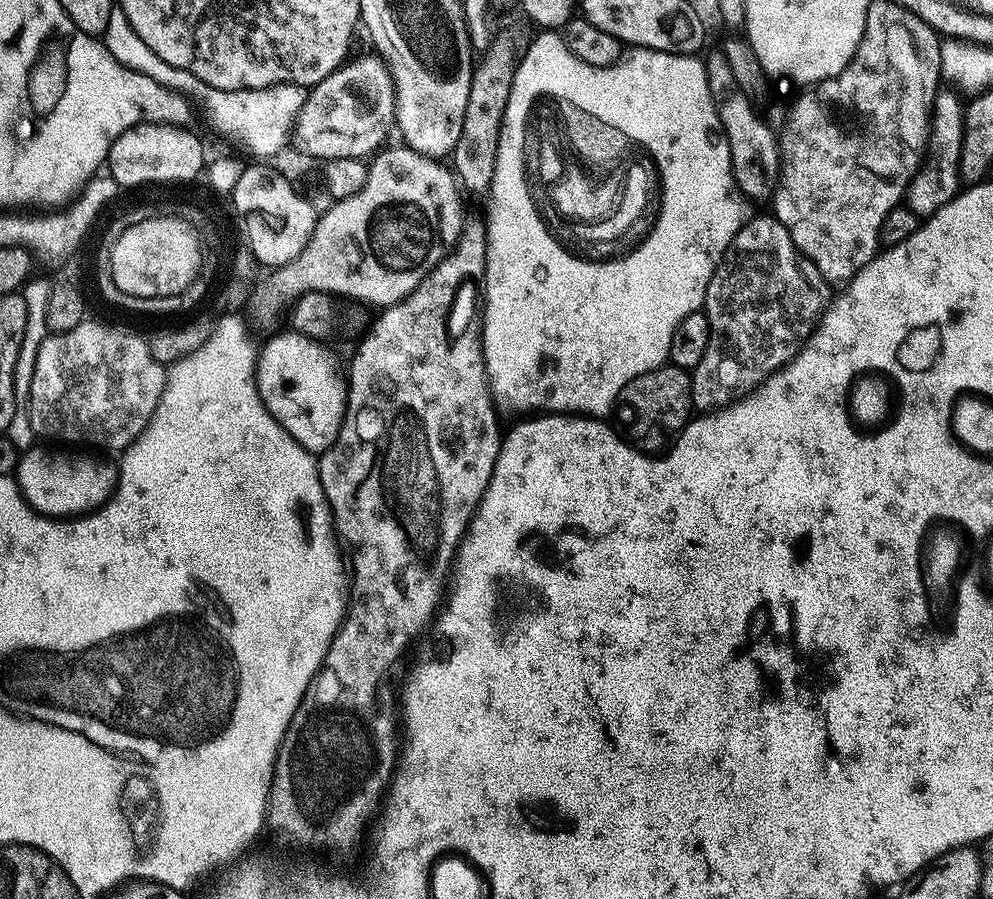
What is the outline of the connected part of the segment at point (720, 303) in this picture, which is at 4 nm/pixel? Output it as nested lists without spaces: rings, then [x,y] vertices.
[[[775,215],[756,216],[745,219],[742,230],[738,230],[738,234],[734,234],[734,242],[730,242],[730,246],[726,250],[726,254],[720,259],[720,265],[714,270],[714,274],[710,278],[710,286],[706,290],[706,298],[704,299],[703,312],[710,322],[710,342],[706,346],[706,354],[702,358],[702,362],[698,362],[696,368],[691,369],[692,377],[692,406],[696,410],[715,410],[725,408],[727,404],[732,404],[736,400],[741,400],[748,393],[754,391],[756,387],[772,375],[773,372],[783,368],[796,356],[800,351],[805,340],[812,335],[821,315],[822,309],[825,307],[824,287],[826,281],[820,272],[814,266],[814,262],[810,262],[806,257],[800,254],[800,251],[794,246],[794,242],[790,238],[790,234],[786,230],[786,226],[782,226],[782,222],[778,222]]]

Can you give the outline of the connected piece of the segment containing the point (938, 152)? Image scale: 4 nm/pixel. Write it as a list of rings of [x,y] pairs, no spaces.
[[[937,91],[936,100],[932,104],[932,122],[928,130],[928,147],[920,169],[914,174],[906,193],[906,207],[917,216],[927,218],[933,216],[946,202],[956,197],[961,191],[960,155],[962,154],[962,138],[964,137],[965,105],[954,96],[953,91]]]

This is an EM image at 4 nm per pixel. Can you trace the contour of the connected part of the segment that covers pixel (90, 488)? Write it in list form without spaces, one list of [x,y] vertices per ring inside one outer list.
[[[33,446],[19,457],[14,473],[15,487],[19,488],[24,500],[41,516],[53,518],[75,518],[102,508],[104,503],[116,491],[118,468],[115,463],[107,464],[104,460],[95,460],[92,456],[79,456],[79,451],[55,452],[52,448],[39,448]]]

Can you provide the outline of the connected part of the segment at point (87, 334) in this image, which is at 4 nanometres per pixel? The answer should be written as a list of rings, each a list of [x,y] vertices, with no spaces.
[[[86,318],[81,324],[74,326],[74,330],[48,334],[45,337],[45,340],[36,348],[36,361],[32,364],[32,381],[28,384],[26,407],[28,409],[28,421],[33,433],[37,437],[49,436],[52,440],[69,440],[72,443],[69,445],[72,446],[80,446],[76,444],[93,444],[96,448],[117,448],[117,450],[129,448],[138,438],[138,434],[142,434],[142,430],[150,422],[150,418],[164,394],[166,368],[165,365],[157,362],[154,354],[150,354],[147,339],[143,335],[139,336],[138,333],[131,332],[128,328],[119,328],[116,324],[103,324],[102,321],[92,320],[92,318]]]

